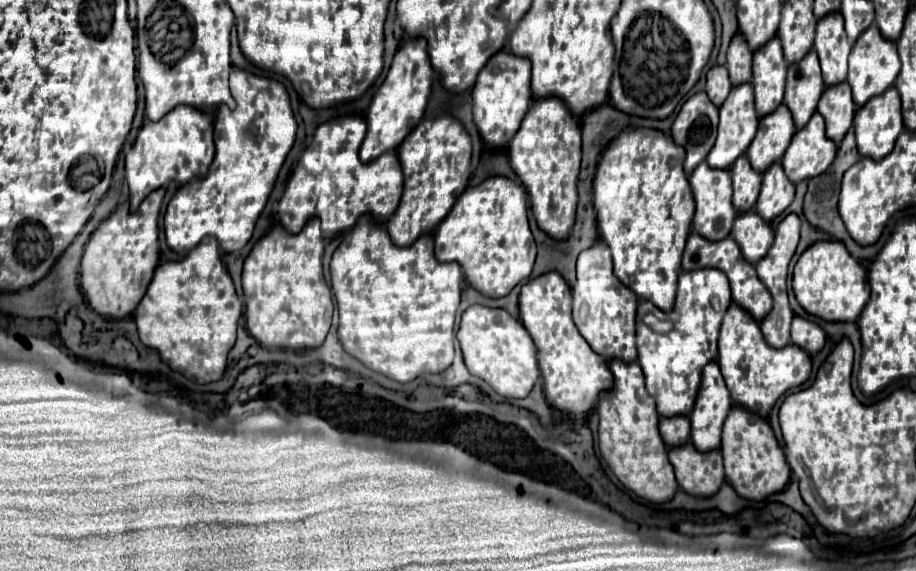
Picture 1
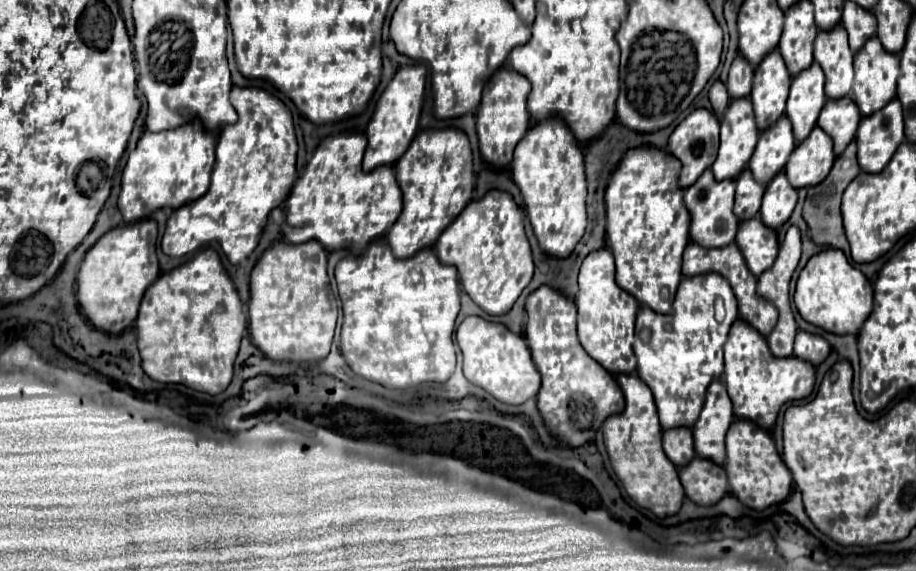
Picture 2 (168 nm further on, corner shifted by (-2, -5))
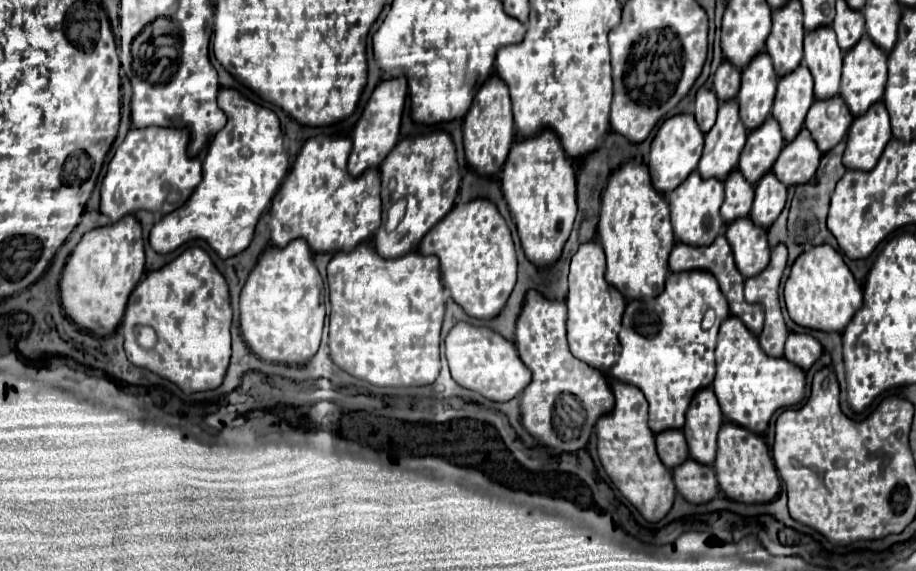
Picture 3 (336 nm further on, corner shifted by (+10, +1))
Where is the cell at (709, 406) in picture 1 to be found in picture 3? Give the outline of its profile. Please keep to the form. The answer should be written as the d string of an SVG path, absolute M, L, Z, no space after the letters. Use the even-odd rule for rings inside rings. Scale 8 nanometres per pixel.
M710 387L700 389L688 411L684 435L688 441L690 457L698 463L712 465L716 457L716 435L722 425L722 409L718 407L718 399Z

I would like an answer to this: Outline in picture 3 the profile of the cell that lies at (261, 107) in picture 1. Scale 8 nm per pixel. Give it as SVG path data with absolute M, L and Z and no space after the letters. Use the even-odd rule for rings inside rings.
M220 89L218 107L226 113L228 123L210 141L202 161L202 183L182 207L164 215L152 227L150 247L156 253L170 253L190 239L208 241L222 259L242 253L252 241L260 213L268 207L288 171L280 121L272 109L256 105L236 89Z

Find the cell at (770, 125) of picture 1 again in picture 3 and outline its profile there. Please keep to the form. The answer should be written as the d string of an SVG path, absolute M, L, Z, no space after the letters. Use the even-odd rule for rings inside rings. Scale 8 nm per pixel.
M770 115L762 127L750 131L746 149L742 149L738 169L746 175L748 183L756 183L766 171L772 169L776 157L784 147L784 137L780 133L778 121Z

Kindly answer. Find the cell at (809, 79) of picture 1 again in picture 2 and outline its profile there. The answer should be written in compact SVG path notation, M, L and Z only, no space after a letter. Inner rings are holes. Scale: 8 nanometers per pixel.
M818 63L792 79L790 97L786 103L786 117L792 121L796 141L804 141L816 127L816 119L826 103L824 73Z

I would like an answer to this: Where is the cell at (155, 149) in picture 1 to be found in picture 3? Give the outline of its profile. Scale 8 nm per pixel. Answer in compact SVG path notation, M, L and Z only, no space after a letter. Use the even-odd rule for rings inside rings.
M174 127L130 129L108 163L108 173L102 181L100 211L112 221L118 221L138 209L166 215L184 205L202 181L202 161L188 155L188 143L190 133Z

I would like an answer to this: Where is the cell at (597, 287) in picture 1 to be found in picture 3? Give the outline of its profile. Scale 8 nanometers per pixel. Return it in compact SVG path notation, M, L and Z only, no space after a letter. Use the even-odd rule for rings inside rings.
M590 241L578 247L578 251L572 257L570 273L568 273L568 295L566 295L566 307L568 307L568 343L570 351L576 359L588 363L590 367L606 373L614 367L620 355L620 321L626 307L624 297L620 291L606 283L606 259L602 245L598 241Z

